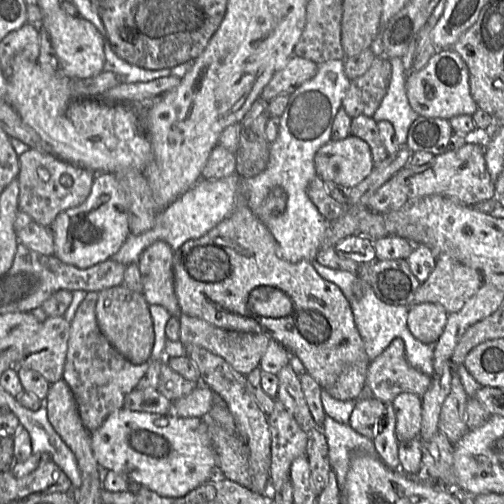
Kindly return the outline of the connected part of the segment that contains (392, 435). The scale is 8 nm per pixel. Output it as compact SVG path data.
M384 403L386 416L380 430L372 439L380 460L393 470L400 469L398 457L398 440L396 438L396 414L392 403Z

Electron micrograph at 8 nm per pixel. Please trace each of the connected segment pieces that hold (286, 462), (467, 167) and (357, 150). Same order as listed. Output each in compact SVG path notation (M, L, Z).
M276 398L274 409L267 418L271 435L270 483L272 489L278 492L290 480L292 462L306 456L308 437L293 415Z
M479 138L469 140L461 148L454 151L446 151L445 153L435 156L434 159L422 166L406 166L396 173L398 183L402 186L402 190L406 193L409 202L416 201L431 195L440 195L451 198L466 206L474 206L479 202L495 198L495 183L492 181L487 170L484 147L480 143Z
M349 135L343 140L330 140L320 147L314 157L317 175L326 182L353 188L374 169L369 145Z

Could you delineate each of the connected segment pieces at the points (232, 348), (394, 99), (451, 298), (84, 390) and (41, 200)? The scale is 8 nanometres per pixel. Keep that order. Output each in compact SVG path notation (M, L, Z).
M180 314L180 338L179 341L186 345L199 346L212 354L224 359L235 371L247 376L259 366L270 341L272 340L265 334L243 333L230 331L215 327L204 320L196 317Z
M389 58L391 79L388 91L372 118L376 121L389 121L395 130L397 143L404 146L411 124L419 117L409 104L406 93L406 74L401 58Z
M446 254L437 256L436 265L416 291L413 303L440 304L448 314L458 312L482 287L481 274Z
M98 292L87 295L69 323L69 339L62 380L69 386L84 427L96 431L109 415L123 408L124 398L145 375L148 363L135 365L125 359L101 332L96 320Z
M29 148L19 155L18 211L29 215L33 222L50 227L59 213L77 207L87 199L96 174L50 153Z

